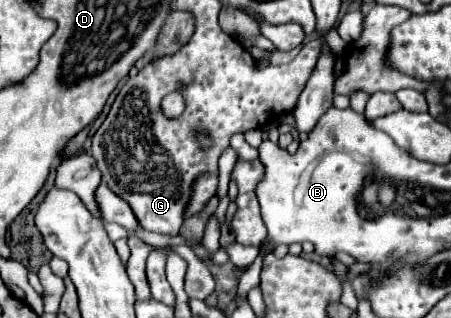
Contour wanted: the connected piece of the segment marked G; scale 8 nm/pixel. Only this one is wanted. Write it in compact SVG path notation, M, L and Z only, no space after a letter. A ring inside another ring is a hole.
M206 29L196 31L194 37L188 41L188 45L184 45L178 53L174 53L172 57L162 57L152 61L134 79L128 79L128 83L120 89L106 121L92 137L92 157L100 167L102 181L132 207L136 219L144 229L178 235L178 229L182 225L188 207L188 197L192 195L192 187L198 175L218 173L218 153L224 153L224 149L230 147L230 137L234 133L246 133L248 129L258 129L268 121L276 121L280 119L280 115L290 113L316 65L318 55L320 55L320 41L314 39L300 49L298 57L292 63L278 67L268 65L266 69L258 69L248 49L236 43L232 35L216 29L210 41L210 37L206 37ZM180 81L184 83L180 93L186 99L186 111L180 117L170 119L164 115L160 103L168 93L178 91L176 83ZM196 127L208 127L208 133L212 133L214 139L212 149L208 151L198 149L198 143L194 139Z

